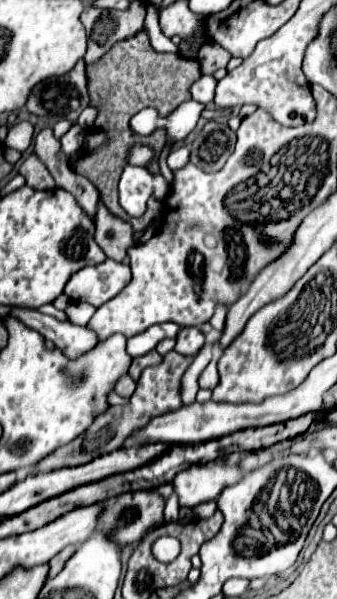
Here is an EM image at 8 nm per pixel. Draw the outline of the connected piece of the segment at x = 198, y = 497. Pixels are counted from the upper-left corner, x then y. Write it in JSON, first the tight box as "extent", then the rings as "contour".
{"extent":[173,459,243,507],"contour":[[[225,459],[215,461],[213,465],[199,465],[189,467],[187,471],[179,471],[179,475],[173,479],[175,491],[179,495],[181,507],[195,507],[203,501],[217,499],[219,493],[235,485],[243,477],[239,463],[229,463]]]}

